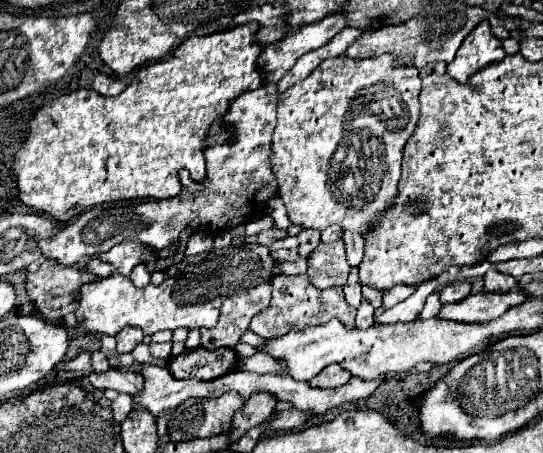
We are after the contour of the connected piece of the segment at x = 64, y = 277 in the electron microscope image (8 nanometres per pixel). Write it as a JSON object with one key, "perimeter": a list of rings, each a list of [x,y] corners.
{"perimeter":[[[45,260],[37,272],[27,274],[25,278],[25,290],[29,300],[35,304],[35,308],[39,310],[39,314],[47,320],[61,320],[63,316],[67,316],[69,312],[73,312],[77,308],[77,294],[79,288],[87,282],[95,282],[97,278],[89,272],[81,272],[75,266],[61,266],[55,260]]]}

